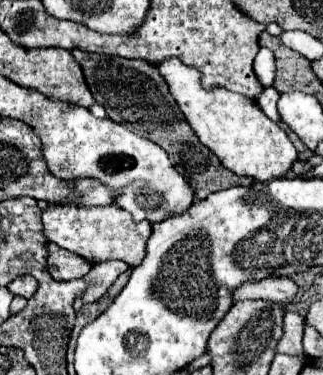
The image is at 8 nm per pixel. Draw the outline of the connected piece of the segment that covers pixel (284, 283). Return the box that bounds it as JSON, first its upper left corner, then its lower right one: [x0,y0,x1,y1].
[233,276,297,304]

